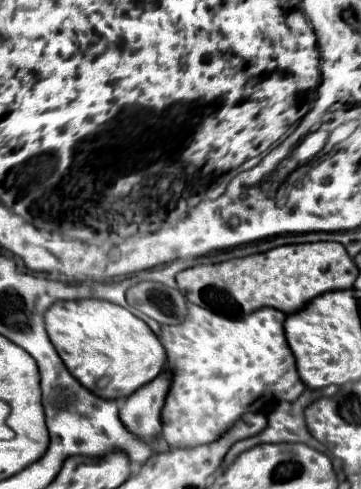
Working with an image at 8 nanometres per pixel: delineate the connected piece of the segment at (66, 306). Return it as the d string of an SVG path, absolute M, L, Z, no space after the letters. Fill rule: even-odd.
M101 299L59 301L45 313L45 327L59 357L73 377L91 393L103 399L125 399L139 387L163 373L167 363L165 347L145 321L121 305ZM109 377L107 387L99 389L99 379Z

